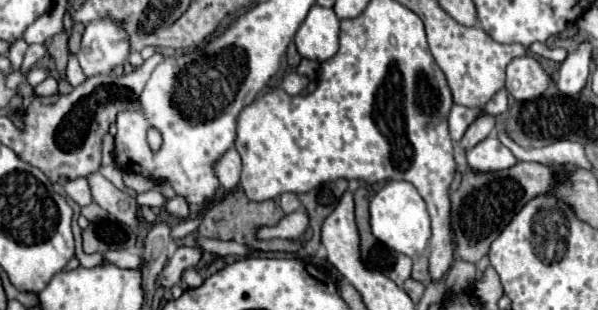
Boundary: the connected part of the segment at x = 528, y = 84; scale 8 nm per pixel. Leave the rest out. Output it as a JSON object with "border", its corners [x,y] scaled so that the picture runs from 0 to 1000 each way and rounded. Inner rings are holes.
{"border":[[[888,177],[858,190],[848,216],[844,281],[865,326],[881,326],[908,306],[918,268],[921,268],[921,248]]]}

